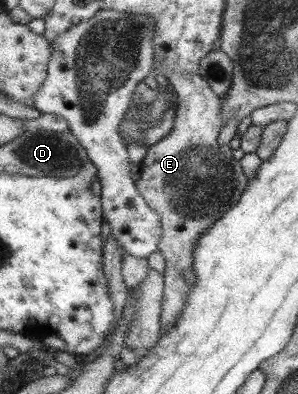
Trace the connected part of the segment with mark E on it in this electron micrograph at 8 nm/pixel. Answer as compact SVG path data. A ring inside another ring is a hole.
M174 70L168 74L167 84L182 97L176 127L166 139L148 149L142 162L142 177L138 179L140 191L164 219L164 237L159 248L168 261L163 332L179 321L190 301L188 295L192 296L193 286L186 283L182 274L194 270L199 240L240 203L251 182L244 173L240 154L218 141L226 125L225 99L201 73Z

